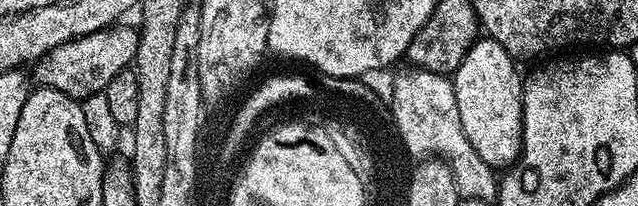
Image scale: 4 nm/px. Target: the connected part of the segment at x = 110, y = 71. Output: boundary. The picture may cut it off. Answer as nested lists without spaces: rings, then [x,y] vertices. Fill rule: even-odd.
[[[114,24],[106,30],[91,32],[91,36],[83,36],[71,40],[67,44],[59,44],[59,48],[49,51],[40,59],[36,67],[41,86],[50,86],[53,90],[63,92],[67,96],[84,100],[93,94],[100,94],[115,76],[134,65],[137,56],[138,31],[126,24]]]

